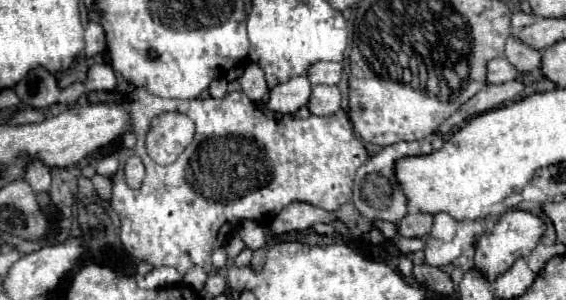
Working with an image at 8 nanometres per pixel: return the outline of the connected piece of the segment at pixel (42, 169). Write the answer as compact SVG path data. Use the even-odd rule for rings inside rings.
M38 158L30 160L28 166L24 168L28 174L28 184L32 186L34 192L48 192L50 190L50 168L42 164Z

